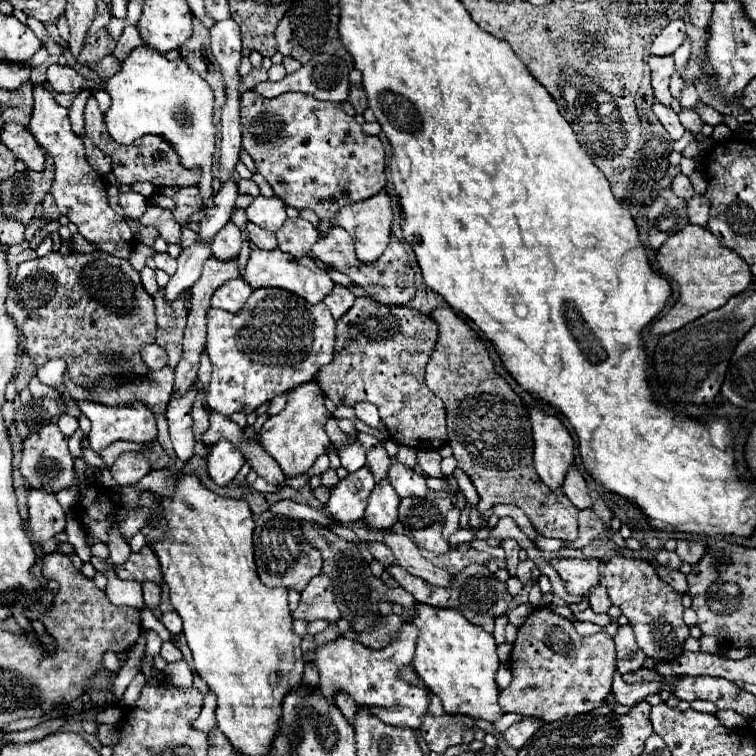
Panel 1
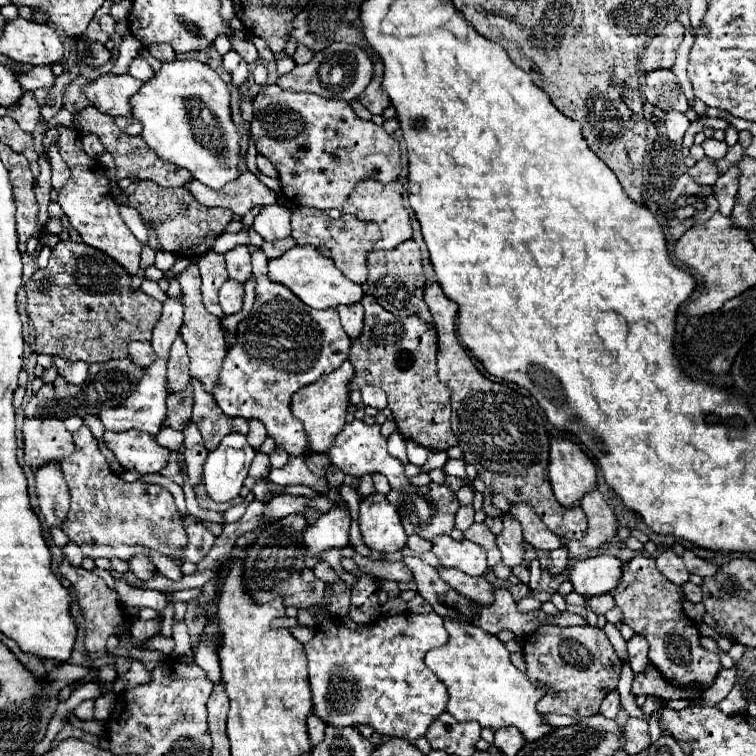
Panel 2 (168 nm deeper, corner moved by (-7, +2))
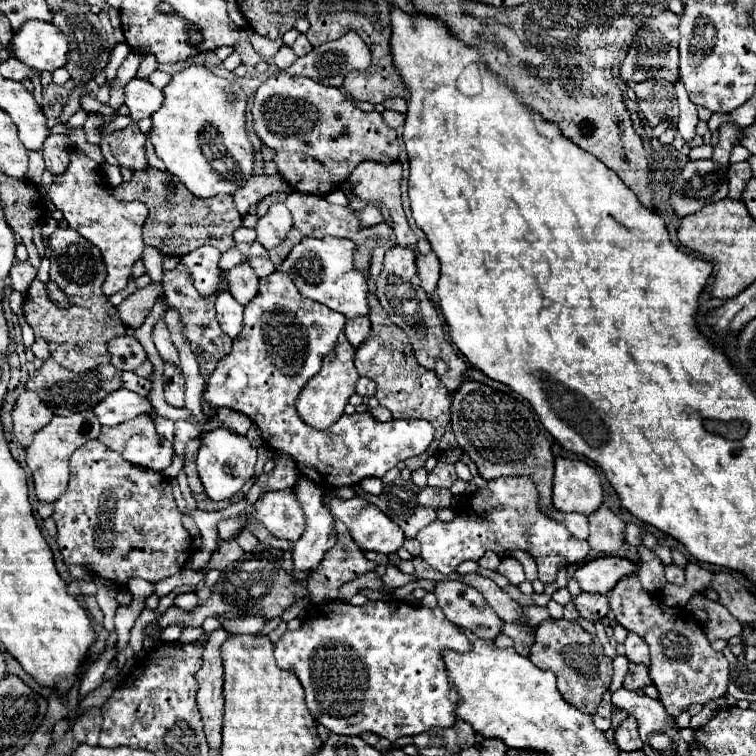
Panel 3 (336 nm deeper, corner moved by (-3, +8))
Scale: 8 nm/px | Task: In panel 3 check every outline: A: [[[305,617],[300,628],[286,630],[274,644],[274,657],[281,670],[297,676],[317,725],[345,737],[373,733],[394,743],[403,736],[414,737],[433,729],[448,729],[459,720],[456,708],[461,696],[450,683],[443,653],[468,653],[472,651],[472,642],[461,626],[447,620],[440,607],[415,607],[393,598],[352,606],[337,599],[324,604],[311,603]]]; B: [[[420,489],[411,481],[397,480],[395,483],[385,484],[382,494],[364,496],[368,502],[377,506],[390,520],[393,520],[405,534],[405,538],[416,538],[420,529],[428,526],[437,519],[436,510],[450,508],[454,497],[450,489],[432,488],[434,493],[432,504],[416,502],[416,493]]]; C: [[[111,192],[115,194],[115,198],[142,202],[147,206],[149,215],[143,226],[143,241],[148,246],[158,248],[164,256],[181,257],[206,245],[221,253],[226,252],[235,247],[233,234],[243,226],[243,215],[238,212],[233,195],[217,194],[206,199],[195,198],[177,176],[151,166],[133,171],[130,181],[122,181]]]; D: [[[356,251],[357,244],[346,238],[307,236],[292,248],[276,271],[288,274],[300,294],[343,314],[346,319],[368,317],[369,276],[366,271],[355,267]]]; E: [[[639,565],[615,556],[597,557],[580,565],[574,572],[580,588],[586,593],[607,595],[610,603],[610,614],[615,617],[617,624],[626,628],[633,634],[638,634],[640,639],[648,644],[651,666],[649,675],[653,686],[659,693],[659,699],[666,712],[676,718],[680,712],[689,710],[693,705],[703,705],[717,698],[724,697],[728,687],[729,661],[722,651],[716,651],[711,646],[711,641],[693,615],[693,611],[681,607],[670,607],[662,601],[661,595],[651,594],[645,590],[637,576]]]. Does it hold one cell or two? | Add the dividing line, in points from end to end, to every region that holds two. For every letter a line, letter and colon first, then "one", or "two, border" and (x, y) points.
A: one
B: one
C: one
D: one
E: two, border (636, 574), (626, 575), (607, 595)

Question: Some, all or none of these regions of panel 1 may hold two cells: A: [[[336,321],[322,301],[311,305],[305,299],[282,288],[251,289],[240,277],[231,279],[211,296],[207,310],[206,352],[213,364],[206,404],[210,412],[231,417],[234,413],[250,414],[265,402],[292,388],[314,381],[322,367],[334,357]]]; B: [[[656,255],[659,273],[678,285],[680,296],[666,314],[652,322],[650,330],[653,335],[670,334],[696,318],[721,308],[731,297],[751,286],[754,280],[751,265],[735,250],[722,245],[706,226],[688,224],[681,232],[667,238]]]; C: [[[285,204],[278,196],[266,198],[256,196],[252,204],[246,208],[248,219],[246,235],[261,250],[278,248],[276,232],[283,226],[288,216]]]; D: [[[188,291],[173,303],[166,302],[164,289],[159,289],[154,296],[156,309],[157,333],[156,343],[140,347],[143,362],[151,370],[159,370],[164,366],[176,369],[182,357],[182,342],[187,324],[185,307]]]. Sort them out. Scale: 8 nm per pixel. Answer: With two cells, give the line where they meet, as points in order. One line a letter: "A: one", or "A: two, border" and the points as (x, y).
A: two, border (253, 289), (243, 307), (237, 311), (232, 312), (214, 306), (210, 307)
B: one
C: two, border (248, 222), (250, 221), (275, 233)
D: two, border (155, 343), (164, 351), (168, 365)

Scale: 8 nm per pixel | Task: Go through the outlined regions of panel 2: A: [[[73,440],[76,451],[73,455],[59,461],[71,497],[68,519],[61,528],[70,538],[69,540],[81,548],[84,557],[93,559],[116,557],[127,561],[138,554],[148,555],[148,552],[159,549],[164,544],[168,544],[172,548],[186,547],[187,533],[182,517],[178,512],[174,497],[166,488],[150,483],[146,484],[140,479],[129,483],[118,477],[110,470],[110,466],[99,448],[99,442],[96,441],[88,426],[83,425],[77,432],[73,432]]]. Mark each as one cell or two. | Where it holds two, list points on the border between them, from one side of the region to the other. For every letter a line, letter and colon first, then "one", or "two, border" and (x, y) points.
A: one

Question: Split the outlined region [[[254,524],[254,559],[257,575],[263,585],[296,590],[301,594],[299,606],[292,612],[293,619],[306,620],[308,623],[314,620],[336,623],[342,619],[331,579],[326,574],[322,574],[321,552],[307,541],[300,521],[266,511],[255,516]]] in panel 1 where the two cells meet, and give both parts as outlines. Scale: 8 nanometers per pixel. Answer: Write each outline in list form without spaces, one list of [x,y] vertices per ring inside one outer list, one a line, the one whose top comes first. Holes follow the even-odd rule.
[[[266,511],[255,516],[254,524],[254,559],[257,575],[263,585],[304,592],[310,580],[322,573],[322,555],[303,535],[300,521]]]
[[[319,573],[311,579],[300,594],[299,606],[292,612],[293,619],[306,620],[308,623],[314,620],[336,623],[342,619],[336,604],[333,584],[326,574]]]

